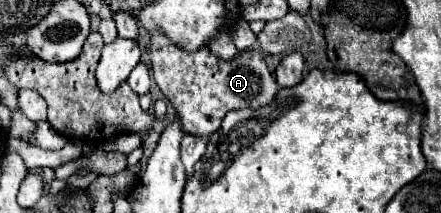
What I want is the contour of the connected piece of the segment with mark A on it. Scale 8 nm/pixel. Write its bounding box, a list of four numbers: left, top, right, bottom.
[150,28,278,136]

